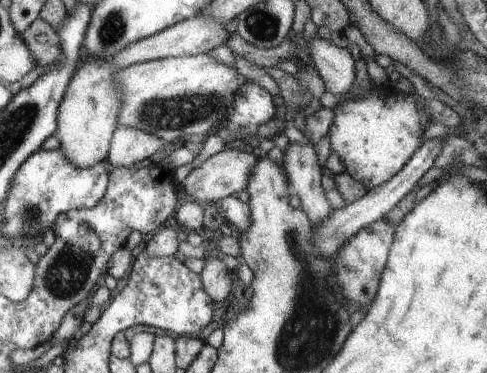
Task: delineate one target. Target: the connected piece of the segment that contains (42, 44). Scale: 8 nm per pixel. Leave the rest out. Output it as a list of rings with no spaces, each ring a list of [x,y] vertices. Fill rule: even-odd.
[[[39,16],[22,33],[26,45],[34,51],[35,58],[38,59],[38,65],[51,65],[61,59],[61,39],[44,19]]]

